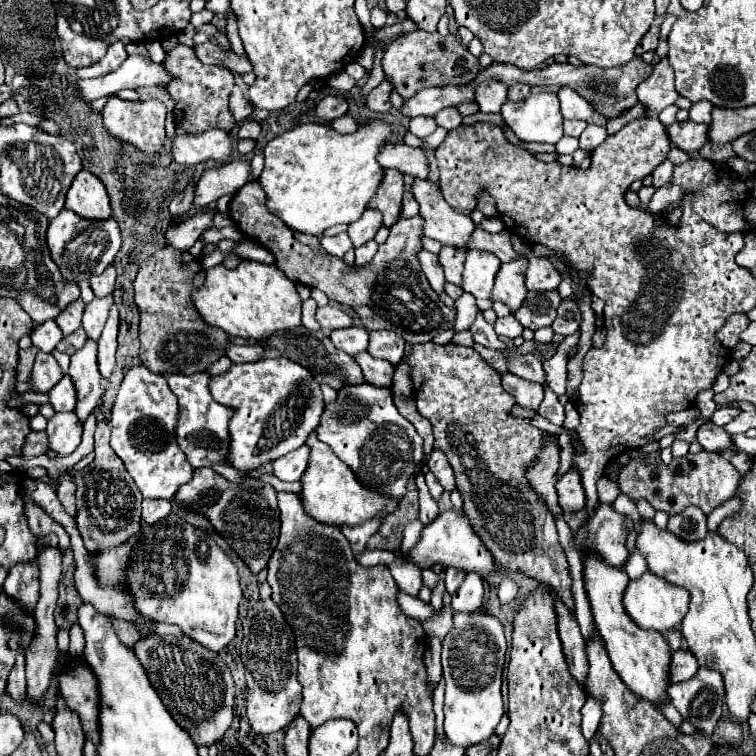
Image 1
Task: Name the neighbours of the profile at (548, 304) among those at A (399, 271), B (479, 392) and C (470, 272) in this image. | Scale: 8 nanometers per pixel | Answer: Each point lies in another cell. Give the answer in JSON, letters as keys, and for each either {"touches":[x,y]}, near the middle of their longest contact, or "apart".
{"A":"apart","B":"apart","C":"apart"}

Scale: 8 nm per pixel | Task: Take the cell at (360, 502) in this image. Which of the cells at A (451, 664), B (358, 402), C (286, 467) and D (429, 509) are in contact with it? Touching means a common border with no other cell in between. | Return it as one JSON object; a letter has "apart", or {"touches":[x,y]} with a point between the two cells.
{"A":"apart","B":{"touches":[351,471]},"C":{"touches":[308,460]},"D":"apart"}

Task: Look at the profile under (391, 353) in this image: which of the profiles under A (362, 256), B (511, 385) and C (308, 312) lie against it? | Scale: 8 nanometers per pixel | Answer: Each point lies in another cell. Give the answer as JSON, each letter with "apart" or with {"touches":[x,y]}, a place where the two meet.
{"A":"apart","B":"apart","C":"apart"}

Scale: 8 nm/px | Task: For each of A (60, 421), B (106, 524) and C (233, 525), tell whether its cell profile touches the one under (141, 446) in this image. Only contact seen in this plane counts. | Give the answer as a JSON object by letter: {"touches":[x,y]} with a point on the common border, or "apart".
{"A":"apart","B":{"touches":[122,461]},"C":{"touches":[184,482]}}

